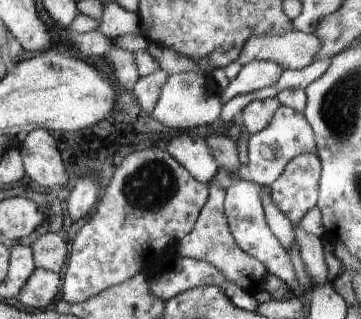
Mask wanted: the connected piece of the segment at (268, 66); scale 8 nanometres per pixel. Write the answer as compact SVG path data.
M254 60L242 67L239 74L230 81L229 86L224 91L220 91L219 100L224 104L234 96L271 87L283 72L283 69L274 62Z

